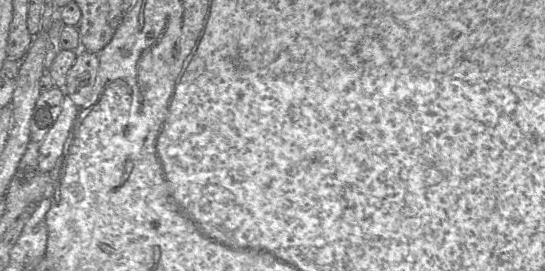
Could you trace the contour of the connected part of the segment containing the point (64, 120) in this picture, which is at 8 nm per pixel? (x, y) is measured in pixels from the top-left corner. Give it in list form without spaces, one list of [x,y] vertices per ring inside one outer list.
[[[65,95],[57,120],[39,144],[38,163],[41,171],[50,172],[59,164],[77,108],[71,98]]]

